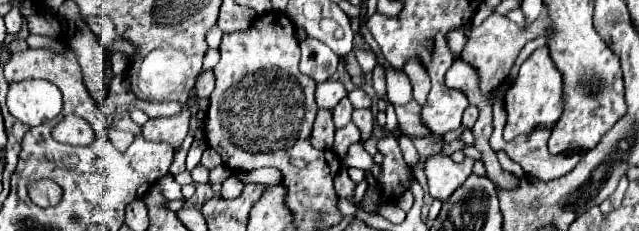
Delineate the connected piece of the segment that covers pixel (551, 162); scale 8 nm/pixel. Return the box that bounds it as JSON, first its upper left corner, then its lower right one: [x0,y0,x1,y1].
[490,101,583,180]

